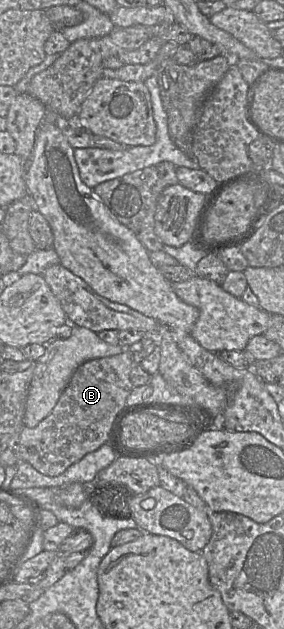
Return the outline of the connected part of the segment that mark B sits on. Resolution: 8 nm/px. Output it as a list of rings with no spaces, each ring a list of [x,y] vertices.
[[[129,351],[81,364],[50,414],[34,428],[22,428],[19,437],[21,461],[29,463],[41,474],[55,477],[107,443],[113,418],[126,406],[126,399],[133,389],[129,379],[132,366]]]

